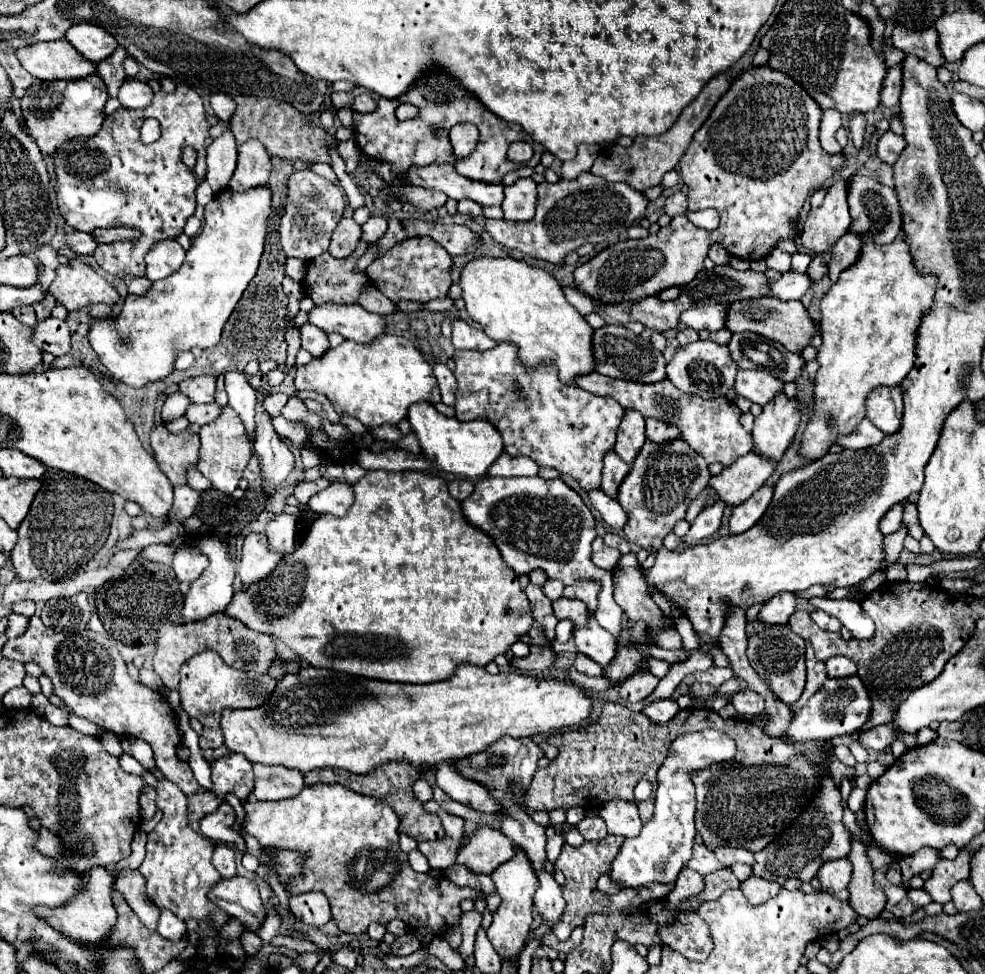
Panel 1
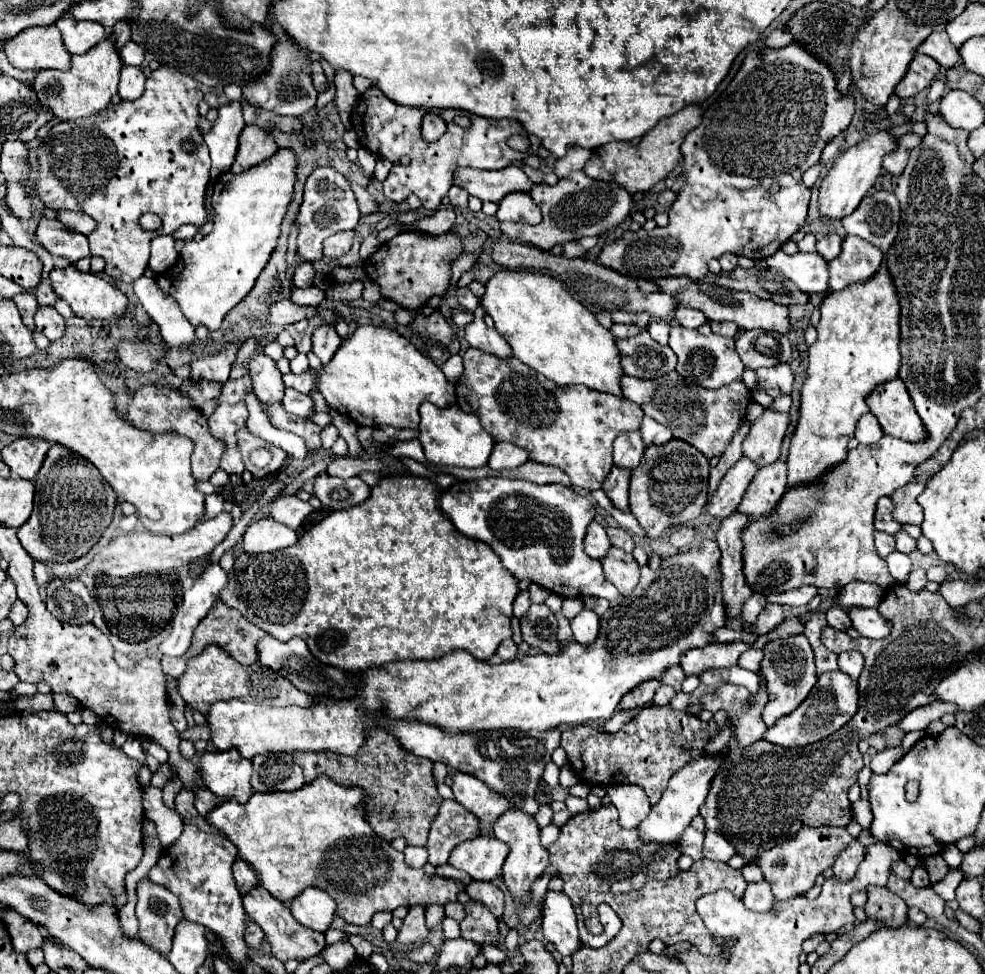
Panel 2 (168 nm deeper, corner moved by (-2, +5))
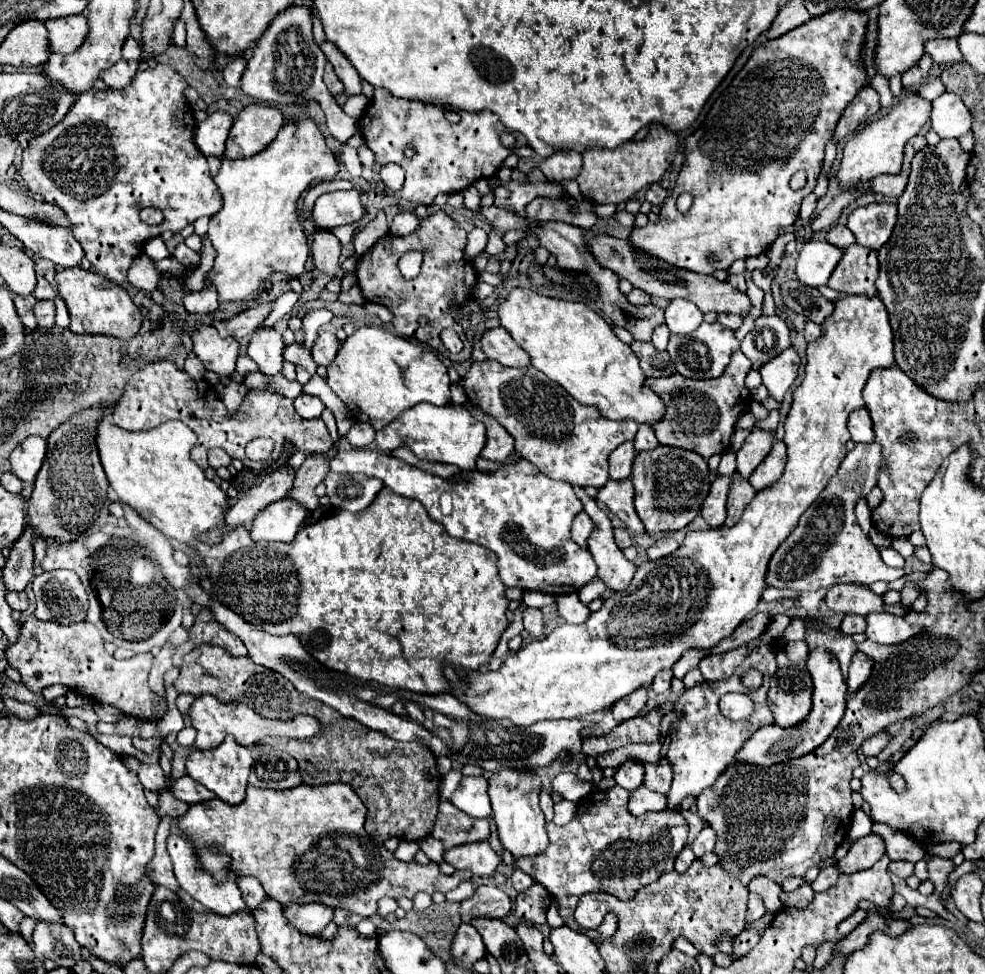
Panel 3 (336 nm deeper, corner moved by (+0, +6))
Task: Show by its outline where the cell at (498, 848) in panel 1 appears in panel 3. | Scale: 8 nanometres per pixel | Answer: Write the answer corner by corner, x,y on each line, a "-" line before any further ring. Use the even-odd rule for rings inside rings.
487,841
465,843
463,847
451,847
445,851
445,861
455,869
467,869
473,875
489,877
501,863
501,857
491,849

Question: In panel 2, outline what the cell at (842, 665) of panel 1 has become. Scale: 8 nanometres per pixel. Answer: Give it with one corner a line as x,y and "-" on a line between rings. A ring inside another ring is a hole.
851,650
851,652
841,652
839,654
839,670
841,672
845,672
845,674
849,674
851,678
859,678
859,674
861,674
861,670
863,670
863,656
859,654
859,652
855,652
855,650

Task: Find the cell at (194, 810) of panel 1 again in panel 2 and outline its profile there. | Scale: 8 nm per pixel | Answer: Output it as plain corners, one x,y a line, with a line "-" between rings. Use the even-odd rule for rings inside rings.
183,788
175,798
175,810
179,812
179,816
183,820
191,820
197,816
197,810
193,804
195,804
195,792
191,792
191,790

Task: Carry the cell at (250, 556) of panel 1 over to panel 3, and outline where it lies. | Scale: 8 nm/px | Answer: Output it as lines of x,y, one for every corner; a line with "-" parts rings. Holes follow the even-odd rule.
295,499
269,503
253,521
253,541
285,541
289,543
305,519
305,509

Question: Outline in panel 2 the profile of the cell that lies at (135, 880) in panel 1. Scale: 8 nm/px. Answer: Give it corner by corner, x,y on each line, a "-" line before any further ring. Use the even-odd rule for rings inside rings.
143,878
137,884
135,914
139,920
139,938
159,954
167,956
177,920
183,918
179,900
163,886

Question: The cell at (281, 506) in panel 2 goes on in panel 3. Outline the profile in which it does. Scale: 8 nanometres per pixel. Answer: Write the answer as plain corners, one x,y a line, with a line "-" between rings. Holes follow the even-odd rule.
337,445
331,447
331,451
325,453
313,453
309,459
305,459
305,463
297,469
295,475
295,487
291,489
289,497
299,501
305,509
315,509
319,505
319,497
315,495
315,487
317,483
321,483
325,479
327,471
327,459
333,459
337,455

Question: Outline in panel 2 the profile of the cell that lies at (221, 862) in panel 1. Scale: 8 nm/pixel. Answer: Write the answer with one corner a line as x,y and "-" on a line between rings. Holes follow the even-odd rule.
237,858
237,860
233,862
233,876
235,876
235,880
237,880
237,888
239,888
241,894
247,892
247,890
251,890
253,886
257,886
255,872
253,872
251,866
245,864
245,860
241,860
241,858

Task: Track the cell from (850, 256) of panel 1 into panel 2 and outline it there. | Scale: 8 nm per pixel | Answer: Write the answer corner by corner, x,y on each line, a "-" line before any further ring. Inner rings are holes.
847,236
841,254
829,262
829,288
841,290
851,282
871,278
881,266
881,260
883,254
879,248
857,236

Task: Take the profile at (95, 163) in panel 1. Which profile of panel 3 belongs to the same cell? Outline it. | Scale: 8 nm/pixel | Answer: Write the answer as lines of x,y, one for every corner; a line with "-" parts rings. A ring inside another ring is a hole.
159,63
155,69
145,69
135,75
131,87
125,87
123,91
85,91
63,121
47,133
33,137
23,151
19,175
27,183
29,191
41,195
45,201
67,213
73,223
73,235
81,243
85,257
101,275
115,283
125,283
127,269
133,259
141,255
147,239
157,237
167,229
179,233
199,217
215,215
223,205
223,197
209,173
207,159
195,147
193,137
197,123
183,95
185,87
185,79
175,69
-
145,207
161,209
165,221
155,227
143,223
139,219
139,211

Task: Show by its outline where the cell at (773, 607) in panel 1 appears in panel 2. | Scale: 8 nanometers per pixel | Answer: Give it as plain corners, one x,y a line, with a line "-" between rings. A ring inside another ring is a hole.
767,604
763,608
763,612
757,618
757,624
753,626
755,634
767,634
771,632
777,624
781,624
785,620
785,612
781,604

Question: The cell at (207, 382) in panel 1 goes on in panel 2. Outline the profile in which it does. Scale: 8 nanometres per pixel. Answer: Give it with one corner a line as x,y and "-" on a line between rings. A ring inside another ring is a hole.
229,344
221,350
221,354
215,356
207,356
203,360
197,360
191,364
191,378
195,382
201,380
209,380
209,382
219,382
225,384
229,380
229,372
231,372
231,364
235,360
235,352
239,346

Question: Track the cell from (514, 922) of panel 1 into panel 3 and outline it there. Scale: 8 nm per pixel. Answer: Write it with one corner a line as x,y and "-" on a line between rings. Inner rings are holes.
503,767
489,779
489,797
499,839
513,853
515,859
537,855
549,843
545,831
545,817
539,807
539,791
541,791
541,779
533,771
517,771
511,767

